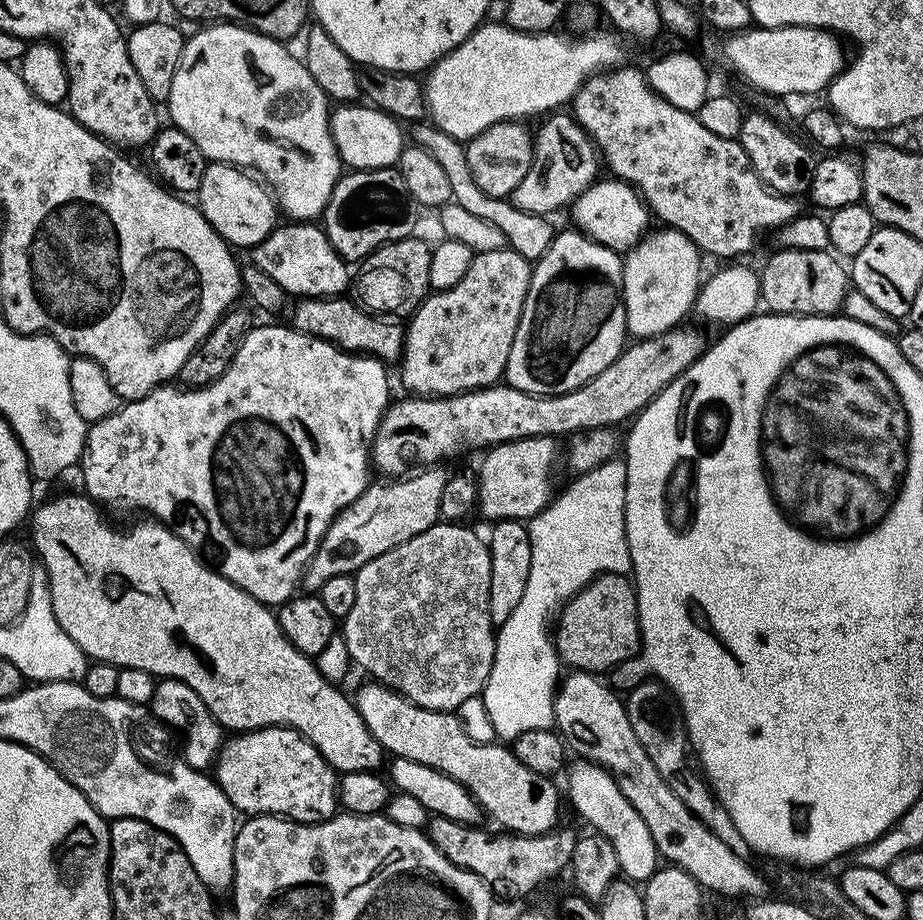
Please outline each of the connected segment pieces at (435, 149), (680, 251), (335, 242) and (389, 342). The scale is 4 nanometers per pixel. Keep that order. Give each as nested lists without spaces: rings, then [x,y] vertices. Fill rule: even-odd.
[[[428,122],[415,123],[411,128],[413,128],[413,140],[411,138],[411,141],[417,147],[426,149],[441,163],[442,170],[445,171],[446,178],[450,181],[452,200],[465,207],[470,214],[475,214],[478,218],[484,218],[486,221],[492,222],[494,226],[498,226],[498,230],[502,230],[502,234],[506,234],[508,247],[513,248],[518,254],[522,254],[522,258],[526,258],[529,262],[539,260],[540,255],[550,246],[554,235],[551,219],[548,216],[539,216],[538,214],[530,214],[526,210],[518,210],[513,206],[511,199],[493,197],[482,191],[472,176],[465,145],[461,141],[454,139],[445,131]]]
[[[667,226],[661,227],[659,229],[661,232],[655,232],[655,230],[649,231],[645,235],[644,239],[639,240],[633,248],[623,257],[624,261],[624,305],[626,306],[626,326],[628,327],[629,333],[633,337],[643,338],[646,336],[657,336],[663,332],[668,332],[671,328],[677,327],[681,323],[680,320],[683,318],[687,312],[691,313],[693,311],[696,295],[700,292],[700,285],[702,283],[702,275],[700,276],[700,259],[702,259],[702,253],[699,248],[697,248],[694,241],[687,236],[684,232],[677,232],[675,228],[669,228]]]
[[[395,168],[352,170],[341,175],[322,213],[322,227],[336,252],[348,262],[359,262],[371,252],[417,231],[422,209]]]
[[[309,296],[297,299],[291,308],[291,327],[298,329],[302,334],[329,340],[331,344],[337,344],[346,352],[376,356],[385,362],[399,361],[404,354],[405,325],[399,319],[360,307],[355,299],[344,296]]]

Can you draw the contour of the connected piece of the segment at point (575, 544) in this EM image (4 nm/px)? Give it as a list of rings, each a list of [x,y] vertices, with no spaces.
[[[623,459],[607,460],[594,470],[579,473],[575,479],[561,496],[559,493],[535,518],[527,521],[530,534],[530,579],[526,582],[522,602],[514,606],[514,614],[510,614],[510,618],[506,618],[506,622],[499,625],[496,632],[496,653],[488,675],[488,684],[482,693],[482,701],[484,700],[484,712],[488,715],[493,730],[504,742],[516,741],[527,731],[546,731],[556,723],[554,702],[562,661],[556,654],[554,640],[550,635],[548,615],[552,611],[553,615],[563,608],[597,576],[606,572],[632,572],[632,559],[624,529],[624,503],[628,479]]]

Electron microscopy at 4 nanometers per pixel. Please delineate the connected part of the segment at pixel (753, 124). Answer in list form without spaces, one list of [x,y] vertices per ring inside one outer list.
[[[752,112],[740,121],[740,145],[746,150],[758,178],[766,187],[780,196],[803,197],[812,181],[814,156],[808,153],[809,145],[803,139],[795,140],[780,124],[768,116]]]

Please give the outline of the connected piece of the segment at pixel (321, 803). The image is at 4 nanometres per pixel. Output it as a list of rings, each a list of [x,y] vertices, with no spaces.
[[[273,726],[270,728],[254,728],[251,732],[241,732],[231,737],[233,740],[225,739],[222,747],[214,761],[214,779],[219,784],[220,789],[223,790],[226,798],[230,798],[232,805],[236,807],[237,813],[247,814],[249,817],[253,816],[284,816],[285,814],[296,814],[299,808],[332,808],[337,807],[338,804],[338,776],[331,764],[327,764],[322,758],[322,754],[305,738],[298,730],[293,728],[286,728],[283,726]]]

